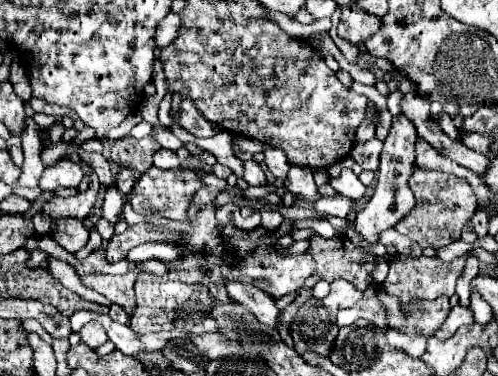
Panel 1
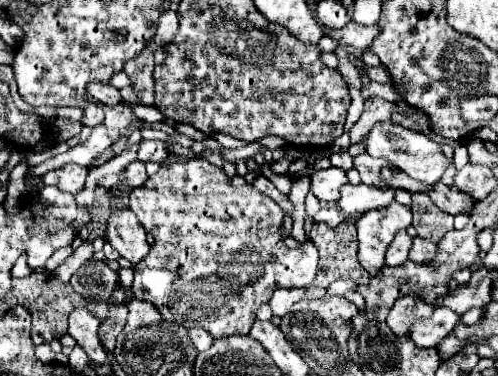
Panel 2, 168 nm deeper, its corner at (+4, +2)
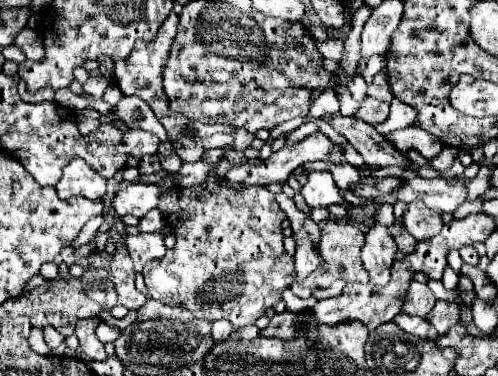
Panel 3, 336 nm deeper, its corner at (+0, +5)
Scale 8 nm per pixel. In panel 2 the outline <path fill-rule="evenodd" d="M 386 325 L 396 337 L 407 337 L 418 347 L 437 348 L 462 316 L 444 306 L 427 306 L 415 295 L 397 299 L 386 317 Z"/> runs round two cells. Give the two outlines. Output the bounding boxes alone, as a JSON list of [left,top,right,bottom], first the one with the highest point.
[[385,295,435,338],[410,305,462,348]]

